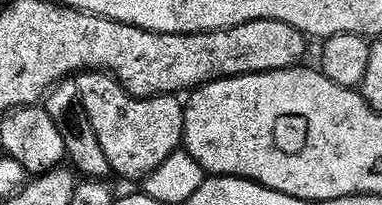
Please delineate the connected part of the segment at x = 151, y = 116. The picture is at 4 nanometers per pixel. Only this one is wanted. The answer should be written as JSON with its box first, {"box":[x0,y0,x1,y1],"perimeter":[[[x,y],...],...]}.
{"box":[74,71,182,179],"perimeter":[[[103,71],[77,74],[74,82],[80,107],[92,126],[91,138],[101,146],[116,175],[125,175],[128,179],[140,174],[143,176],[161,159],[172,154],[178,143],[178,116],[182,111],[181,104],[176,104],[175,98],[158,95],[150,99],[138,99]]]}

